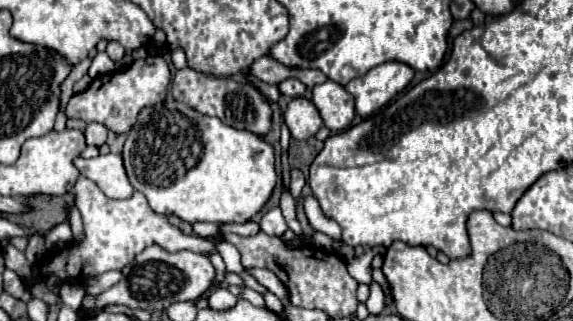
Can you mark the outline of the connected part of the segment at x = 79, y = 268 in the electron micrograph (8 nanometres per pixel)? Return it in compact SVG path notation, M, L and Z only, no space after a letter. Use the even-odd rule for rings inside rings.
M78 177L78 181L74 183L74 191L76 191L76 207L82 215L86 237L82 243L76 243L70 247L68 259L64 263L58 261L60 259L58 251L50 253L54 259L40 263L40 273L46 277L58 275L70 283L84 281L88 277L100 275L110 269L122 269L124 265L128 265L128 261L132 261L132 257L136 253L144 251L148 245L154 245L154 243L164 249L172 249L172 251L188 249L188 251L202 253L202 255L218 253L216 243L212 239L184 235L180 229L172 227L164 215L152 213L146 197L140 191L134 191L134 195L130 199L116 201L116 199L106 197L98 189L98 185L92 185L92 181L88 181L84 177Z

